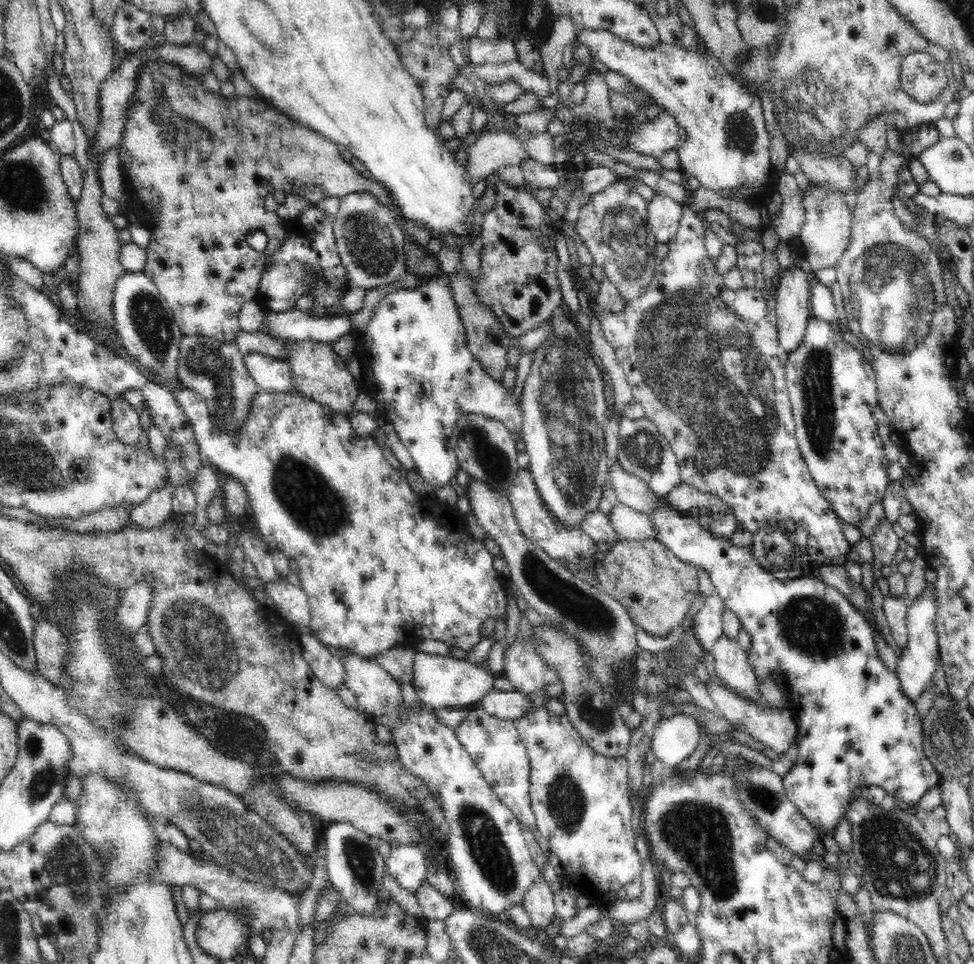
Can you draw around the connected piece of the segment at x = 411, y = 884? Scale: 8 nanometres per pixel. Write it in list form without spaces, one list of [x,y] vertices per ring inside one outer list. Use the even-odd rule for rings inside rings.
[[[398,844],[390,848],[390,856],[386,858],[388,874],[391,874],[408,892],[416,892],[426,878],[426,849],[423,844]]]

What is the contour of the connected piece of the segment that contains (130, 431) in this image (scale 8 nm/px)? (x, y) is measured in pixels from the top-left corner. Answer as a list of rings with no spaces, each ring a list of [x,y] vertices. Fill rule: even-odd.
[[[116,395],[111,398],[112,430],[118,435],[122,443],[130,446],[137,445],[140,427],[140,414],[122,397]]]

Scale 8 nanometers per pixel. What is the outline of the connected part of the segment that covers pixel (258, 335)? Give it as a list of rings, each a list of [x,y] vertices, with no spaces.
[[[240,330],[234,338],[234,343],[243,355],[258,353],[282,359],[287,354],[286,343],[282,343],[280,338],[266,335],[266,332]]]

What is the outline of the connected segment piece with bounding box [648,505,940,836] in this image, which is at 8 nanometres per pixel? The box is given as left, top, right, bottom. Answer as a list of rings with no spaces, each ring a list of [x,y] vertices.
[[[660,505],[648,514],[657,540],[686,564],[708,572],[714,592],[750,634],[747,657],[759,684],[770,682],[770,676],[778,674],[787,682],[788,700],[792,700],[794,706],[804,706],[796,710],[796,717],[802,716],[797,732],[800,734],[797,740],[800,754],[782,780],[786,796],[815,830],[826,836],[834,834],[838,820],[845,816],[850,790],[856,786],[882,787],[900,805],[914,809],[929,788],[940,784],[937,770],[922,749],[923,717],[917,713],[913,701],[902,692],[897,673],[880,660],[874,628],[844,594],[810,572],[782,582],[758,563],[750,547],[739,548],[728,538],[716,538],[694,518],[680,515],[668,506]]]

